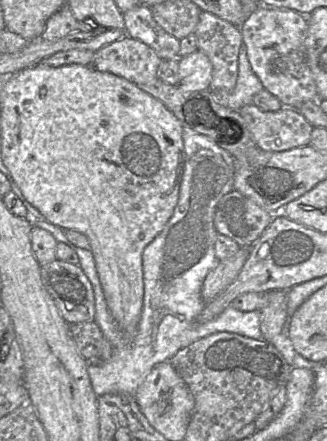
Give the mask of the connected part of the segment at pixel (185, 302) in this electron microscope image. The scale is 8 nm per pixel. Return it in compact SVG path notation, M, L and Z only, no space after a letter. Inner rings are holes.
M183 128L182 137L185 165L178 202L162 231L143 250L143 307L136 332L132 336L119 328L109 311L90 249L76 247L68 240L62 228L48 221L37 220L30 213L25 217L32 227L48 231L58 243L66 244L78 255L79 266L92 285L96 304L95 322L113 346L108 361L87 364L91 385L98 397L110 393L134 396L156 365L169 361L180 349L213 333L231 332L263 340L260 310L242 312L230 305L214 320L197 322L205 307L201 296L203 282L219 262L214 250L218 236L214 216L220 199L234 190L235 158L208 136Z

